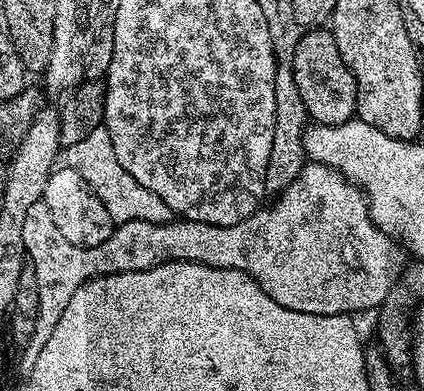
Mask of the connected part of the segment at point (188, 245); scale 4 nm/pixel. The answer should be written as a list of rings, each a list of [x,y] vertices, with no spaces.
[[[306,161],[296,180],[280,191],[276,198],[277,202],[270,201],[248,220],[234,226],[212,226],[184,220],[125,222],[116,227],[103,248],[76,246],[71,240],[67,240],[67,236],[59,232],[45,201],[36,202],[27,212],[27,220],[23,220],[23,244],[27,261],[35,264],[35,280],[39,280],[38,319],[45,321],[46,318],[49,324],[56,324],[71,304],[75,292],[79,292],[79,288],[86,282],[109,274],[150,270],[165,262],[198,262],[211,268],[242,270],[259,283],[263,292],[271,296],[271,300],[275,300],[283,308],[304,314],[353,316],[356,315],[356,310],[373,312],[394,293],[406,255],[402,247],[371,220],[369,204],[365,201],[364,194],[352,186],[339,171],[318,162]]]

